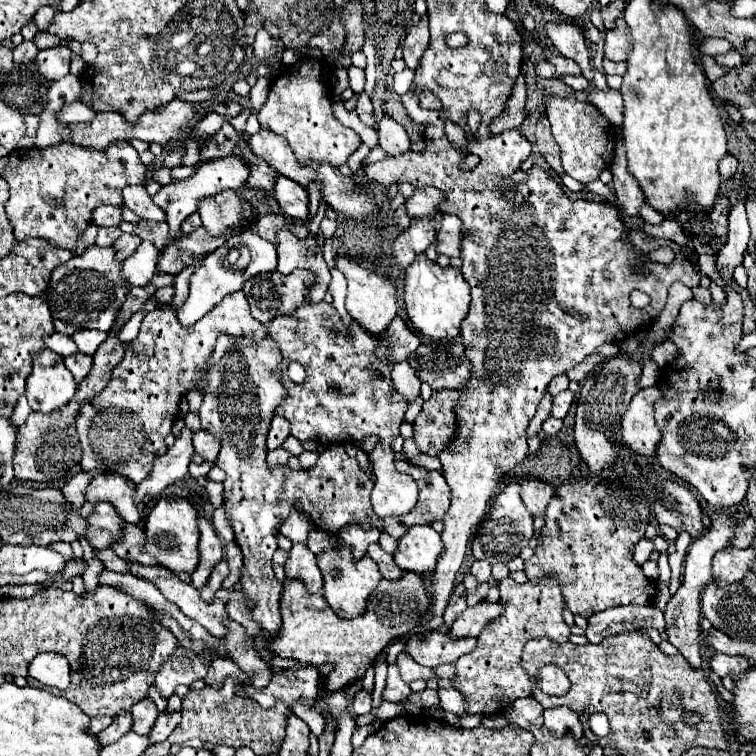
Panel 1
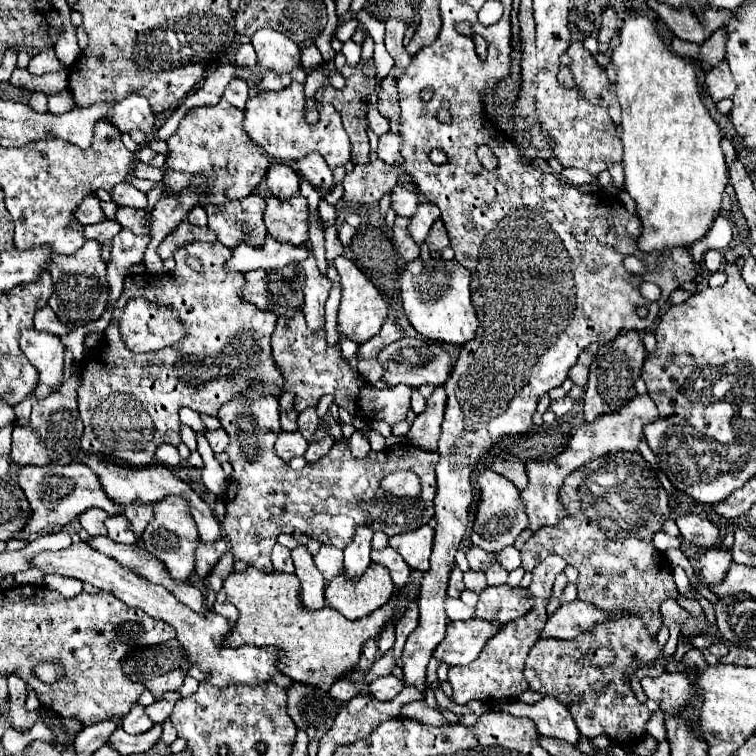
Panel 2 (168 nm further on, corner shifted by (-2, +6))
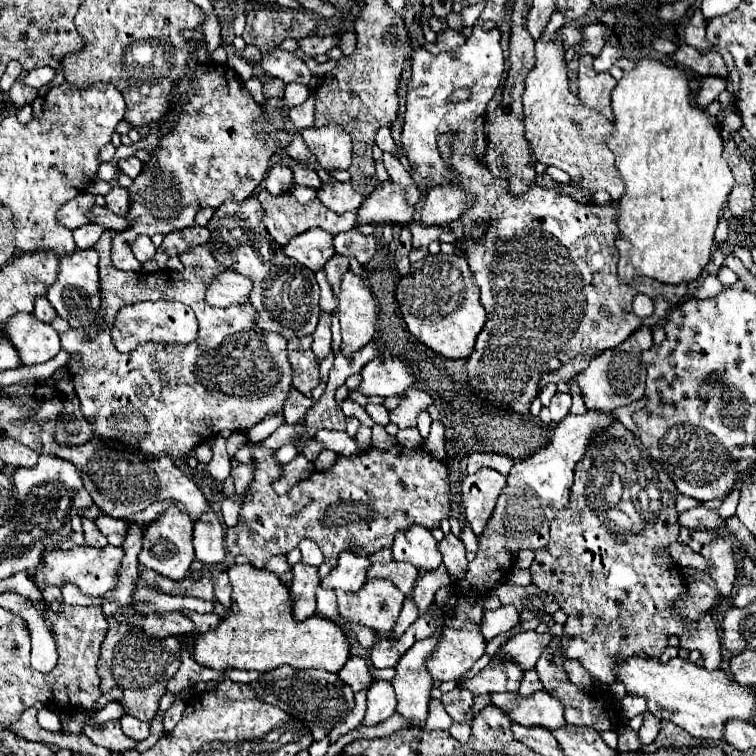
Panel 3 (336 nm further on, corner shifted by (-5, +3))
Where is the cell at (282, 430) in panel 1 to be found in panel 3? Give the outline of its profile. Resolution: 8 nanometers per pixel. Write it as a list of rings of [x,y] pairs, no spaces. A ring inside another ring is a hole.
[[[290,388],[290,396],[288,396],[286,404],[284,404],[284,418],[286,418],[286,422],[292,424],[292,426],[304,422],[304,416],[310,410],[310,406],[312,406],[310,398],[300,394],[296,388]]]

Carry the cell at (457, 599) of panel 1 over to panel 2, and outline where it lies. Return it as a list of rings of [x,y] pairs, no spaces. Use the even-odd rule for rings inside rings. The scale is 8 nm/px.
[[[455,565],[453,571],[451,571],[451,577],[449,577],[447,595],[449,595],[449,597],[459,597],[463,589],[465,589],[465,585],[463,585],[463,571]]]

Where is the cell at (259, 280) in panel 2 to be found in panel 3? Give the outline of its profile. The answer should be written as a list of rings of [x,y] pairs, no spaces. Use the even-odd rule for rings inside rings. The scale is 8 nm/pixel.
[[[224,272],[224,276],[216,278],[210,288],[206,300],[212,306],[240,306],[248,302],[252,292],[252,280],[238,274],[238,272]]]

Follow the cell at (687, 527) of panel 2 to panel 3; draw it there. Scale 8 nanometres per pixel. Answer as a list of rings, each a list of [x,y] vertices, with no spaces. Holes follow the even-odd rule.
[[[716,536],[710,544],[702,546],[700,554],[704,554],[704,558],[712,564],[714,570],[710,578],[714,580],[716,588],[720,588],[720,594],[728,598],[736,580],[736,560],[730,544],[722,536]]]

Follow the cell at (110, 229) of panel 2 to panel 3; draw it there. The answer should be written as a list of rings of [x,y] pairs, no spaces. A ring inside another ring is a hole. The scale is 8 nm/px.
[[[86,224],[86,226],[76,228],[76,230],[74,230],[76,246],[78,246],[80,250],[92,248],[92,246],[98,242],[98,238],[100,238],[100,234],[102,234],[104,230],[106,230],[106,228],[100,228],[98,224]]]

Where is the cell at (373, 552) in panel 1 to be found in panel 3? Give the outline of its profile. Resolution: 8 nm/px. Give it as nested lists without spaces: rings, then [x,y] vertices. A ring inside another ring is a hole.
[[[396,560],[388,564],[372,564],[372,568],[368,570],[368,578],[390,578],[402,594],[410,594],[414,582],[418,580],[418,574],[420,572],[412,564]]]

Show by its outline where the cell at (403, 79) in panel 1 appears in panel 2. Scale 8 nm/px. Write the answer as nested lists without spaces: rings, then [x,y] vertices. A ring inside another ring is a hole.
[[[399,17],[385,21],[385,47],[395,59],[395,77],[399,77],[405,67],[411,63],[411,55],[405,51],[403,35],[405,35],[405,23]]]

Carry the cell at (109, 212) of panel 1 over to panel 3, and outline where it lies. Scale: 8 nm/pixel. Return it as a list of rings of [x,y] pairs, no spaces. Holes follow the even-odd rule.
[[[82,192],[80,196],[76,196],[76,200],[70,200],[68,204],[64,204],[64,208],[60,208],[58,212],[58,220],[60,224],[64,224],[66,228],[80,228],[84,224],[90,224],[88,212],[94,208],[94,196],[88,192]]]

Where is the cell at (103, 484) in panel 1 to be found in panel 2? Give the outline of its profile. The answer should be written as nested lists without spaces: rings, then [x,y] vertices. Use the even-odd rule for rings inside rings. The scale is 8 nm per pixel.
[[[69,463],[69,465],[43,465],[43,467],[21,467],[17,473],[19,485],[31,505],[29,521],[25,529],[15,537],[19,541],[33,541],[37,537],[45,537],[53,531],[55,525],[69,525],[77,515],[81,515],[85,509],[97,507],[107,511],[109,515],[117,515],[121,511],[119,505],[115,505],[103,491],[97,475],[83,463]]]

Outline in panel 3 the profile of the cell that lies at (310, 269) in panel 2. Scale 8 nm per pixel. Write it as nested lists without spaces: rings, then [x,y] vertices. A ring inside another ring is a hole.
[[[320,312],[320,320],[318,320],[318,326],[314,330],[314,342],[312,342],[312,350],[316,352],[318,360],[326,358],[328,352],[330,352],[330,344],[332,344],[332,336],[330,336],[330,318],[332,314],[328,312]]]

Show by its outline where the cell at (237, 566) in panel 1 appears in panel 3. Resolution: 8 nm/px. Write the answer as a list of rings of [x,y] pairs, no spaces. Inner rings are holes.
[[[198,560],[192,562],[188,576],[184,576],[184,580],[168,580],[164,576],[156,576],[156,572],[152,570],[142,570],[144,572],[144,580],[156,580],[156,584],[160,584],[160,588],[164,588],[166,594],[176,594],[176,596],[194,596],[194,598],[202,598],[202,600],[214,600],[216,592],[214,592],[214,584],[212,584],[212,572],[214,570],[228,570],[228,564],[200,564]]]

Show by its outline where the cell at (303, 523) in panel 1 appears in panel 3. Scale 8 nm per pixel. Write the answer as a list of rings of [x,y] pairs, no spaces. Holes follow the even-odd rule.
[[[304,538],[302,542],[300,542],[300,552],[302,552],[302,562],[304,564],[310,564],[310,566],[320,566],[322,562],[324,562],[324,554],[320,552],[320,548],[318,548],[318,544],[316,542],[312,542],[312,540],[308,540],[308,538]]]

